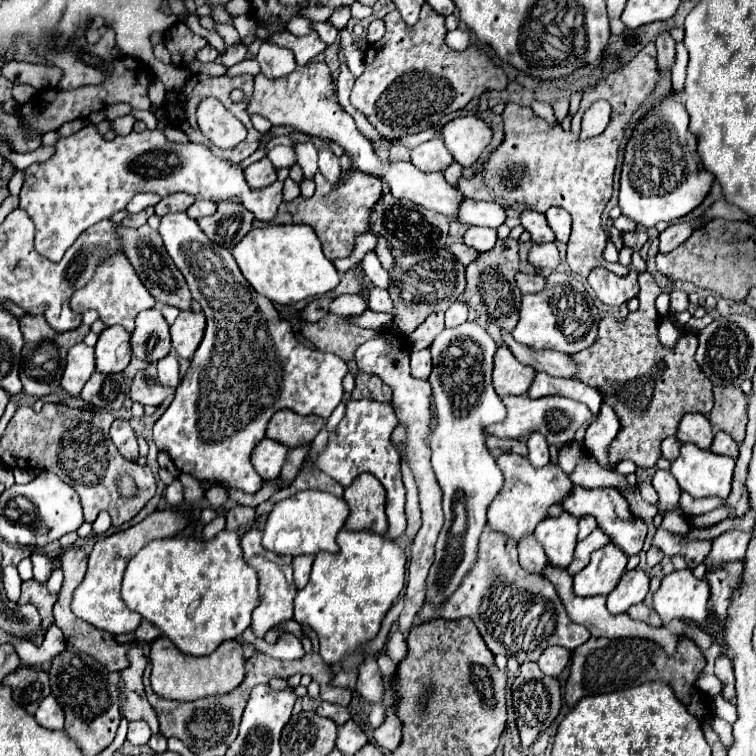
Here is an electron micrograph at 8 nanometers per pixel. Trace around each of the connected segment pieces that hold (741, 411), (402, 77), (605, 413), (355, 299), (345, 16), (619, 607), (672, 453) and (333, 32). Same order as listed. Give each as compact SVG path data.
M716 386L714 408L710 412L710 424L714 430L730 434L736 442L744 440L748 420L748 398L738 386Z
M428 4L422 6L420 20L414 26L404 24L396 10L388 12L382 20L386 24L386 32L364 52L364 72L356 78L350 100L356 106L356 110L360 110L384 138L400 138L406 134L426 130L426 126L434 126L442 116L464 110L474 96L480 96L486 90L506 88L508 80L504 70L496 66L476 44L460 52L454 52L446 46L444 36L448 30L444 24L444 16L436 14Z
M602 404L596 422L592 422L586 430L584 446L590 450L597 462L606 469L609 469L608 444L616 438L618 430L620 430L620 420L608 404Z
M344 294L332 300L328 312L338 314L338 316L358 316L366 308L368 308L368 302L360 294Z
M338 8L334 10L334 14L330 16L330 22L340 30L346 26L346 22L350 20L350 8Z
M640 568L630 570L620 578L618 586L608 594L608 610L612 614L624 614L630 606L642 602L648 590L650 590L650 576Z
M670 436L670 438L666 438L664 442L662 442L662 458L666 458L666 460L676 460L676 456L678 456L678 452L680 452L680 442L678 442L678 438L676 436Z
M314 22L312 28L322 36L322 40L326 44L332 44L336 38L338 38L338 30L330 24L330 22Z

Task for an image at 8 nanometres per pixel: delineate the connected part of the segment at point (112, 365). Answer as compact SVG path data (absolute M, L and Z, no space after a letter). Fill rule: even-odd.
M120 326L106 328L96 342L96 370L102 374L122 372L130 362L130 334Z

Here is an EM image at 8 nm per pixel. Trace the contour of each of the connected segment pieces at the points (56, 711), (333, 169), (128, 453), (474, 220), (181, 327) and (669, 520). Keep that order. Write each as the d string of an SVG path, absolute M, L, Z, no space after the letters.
M48 696L40 702L38 710L36 710L36 720L40 726L48 728L48 730L62 730L64 728L64 712L58 706L54 696Z
M324 144L324 148L318 150L318 166L320 166L320 172L322 172L332 184L338 184L342 170L340 170L338 156L330 150L328 144Z
M122 418L114 420L110 428L110 438L116 444L120 456L132 462L138 460L138 442L136 442L136 434L132 426L128 424L128 420L122 420Z
M464 200L460 204L458 220L470 226L488 226L498 228L506 220L506 210L500 204L484 202L484 200Z
M180 312L176 322L170 326L172 348L180 358L192 360L206 328L206 318L202 312Z
M666 512L666 514L662 516L660 528L668 530L668 532L672 532L672 534L678 534L678 536L686 536L688 530L690 530L690 526L684 522L684 518L678 516L676 512Z

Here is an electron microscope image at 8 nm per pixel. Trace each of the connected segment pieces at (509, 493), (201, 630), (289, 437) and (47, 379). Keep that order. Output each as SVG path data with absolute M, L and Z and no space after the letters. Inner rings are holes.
M500 454L496 462L500 464L500 470L504 474L504 486L488 506L488 524L494 530L520 540L522 536L532 534L534 528L546 518L546 510L552 504L558 504L572 490L572 482L560 466L546 464L542 468L534 468L528 458L518 454Z
M222 530L212 540L176 535L148 542L128 562L122 582L122 598L130 610L158 626L180 652L190 656L212 654L224 640L238 638L250 626L252 610L260 600L256 570L248 566L242 556L240 536L230 530Z
M278 410L268 422L266 436L288 448L296 448L312 442L322 426L324 418L320 416L298 416L292 410Z
M24 314L20 320L20 330L24 334L24 348L22 348L22 366L20 366L20 380L24 386L24 392L36 398L54 394L60 390L60 380L62 380L62 372L64 372L64 360L66 360L66 352L84 340L84 336L90 332L90 326L80 324L74 330L68 332L54 332L48 322L44 320L44 316L32 316L32 314Z

